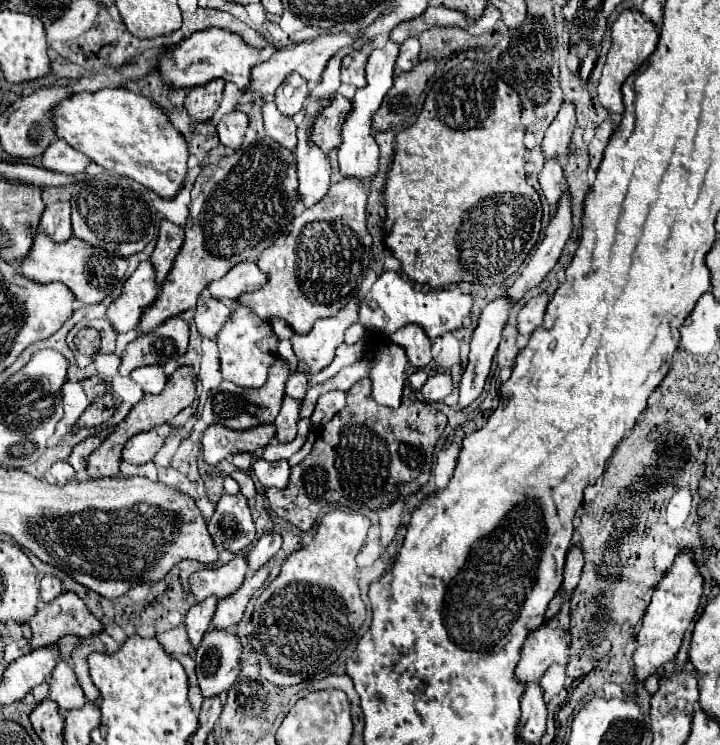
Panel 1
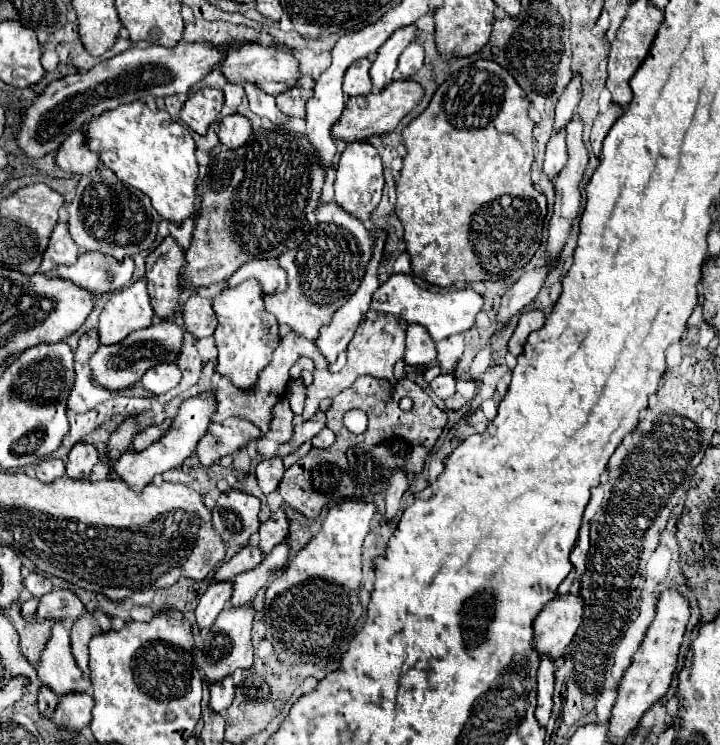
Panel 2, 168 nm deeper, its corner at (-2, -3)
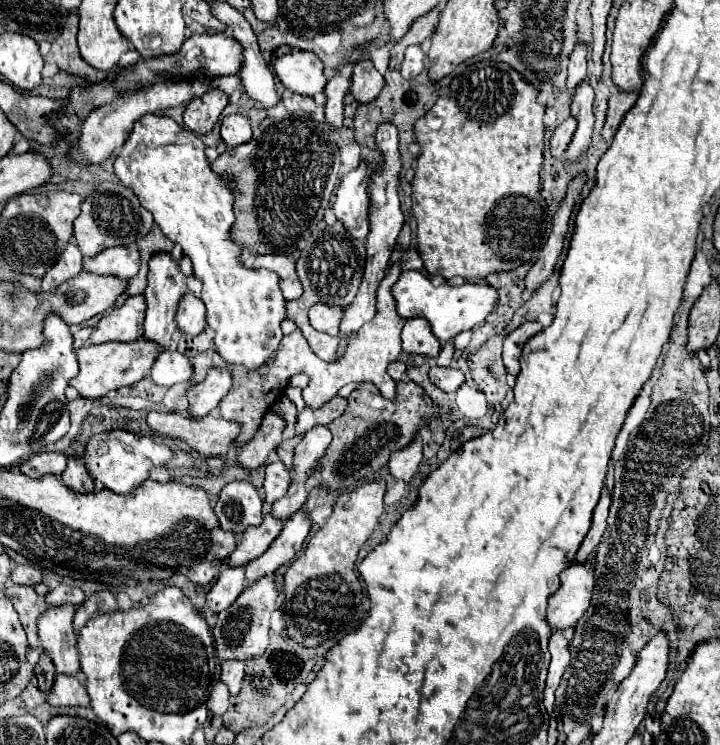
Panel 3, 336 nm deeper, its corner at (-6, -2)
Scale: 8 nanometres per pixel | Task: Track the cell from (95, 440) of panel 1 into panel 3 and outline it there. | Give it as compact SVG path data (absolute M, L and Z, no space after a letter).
M80 457L68 459L68 467L62 473L62 481L64 485L68 485L72 491L78 491L78 493L88 493L94 489L94 481L88 475L88 469Z

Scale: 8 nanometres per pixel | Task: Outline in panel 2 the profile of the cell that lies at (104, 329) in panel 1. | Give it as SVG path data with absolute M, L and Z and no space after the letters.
M96 330L84 332L84 334L80 336L78 350L76 350L76 354L74 354L76 362L82 362L82 364L84 364L84 362L88 360L88 356L92 356L92 352L96 352L98 346L100 346L100 342L98 342L98 332L96 332Z

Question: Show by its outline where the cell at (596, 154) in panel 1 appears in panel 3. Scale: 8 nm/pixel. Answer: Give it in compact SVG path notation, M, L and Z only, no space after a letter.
M616 91L610 101L608 101L608 111L606 111L606 121L604 121L604 129L602 129L602 139L606 143L612 141L620 121L624 119L624 115L628 113L628 109L636 103L638 93L626 93L626 91Z

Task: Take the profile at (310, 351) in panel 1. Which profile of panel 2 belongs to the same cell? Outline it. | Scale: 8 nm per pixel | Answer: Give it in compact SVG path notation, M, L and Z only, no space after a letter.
M384 230L376 232L376 238L374 238L374 252L372 252L372 258L370 258L370 262L368 262L368 266L366 266L366 274L364 274L364 278L362 278L358 290L356 290L356 292L352 294L352 298L334 314L332 322L326 324L326 326L320 330L320 338L316 340L316 346L320 348L320 352L324 354L324 358L326 358L328 362L334 362L336 356L338 356L342 350L346 350L346 346L348 346L348 342L352 340L356 328L360 326L360 322L364 320L366 312L370 310L372 294L374 294L374 290L380 286L380 282L378 282L378 264L380 264L380 258L382 258L384 242L386 242L386 232L384 232Z

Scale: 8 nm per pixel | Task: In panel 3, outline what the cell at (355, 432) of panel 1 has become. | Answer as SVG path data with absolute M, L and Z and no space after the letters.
M398 381L396 391L396 401L384 399L378 387L370 383L360 383L360 387L350 393L344 415L328 425L334 439L314 467L314 471L322 475L322 485L326 489L338 493L354 489L360 479L372 477L384 469L392 451L408 447L412 437L416 437L424 425L440 419L440 405L436 405L418 383Z

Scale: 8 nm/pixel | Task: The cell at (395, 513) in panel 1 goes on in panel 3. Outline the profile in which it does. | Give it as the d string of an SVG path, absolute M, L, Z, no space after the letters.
M420 435L402 451L394 451L390 455L390 475L396 479L396 481L404 481L404 483L410 483L412 477L416 475L418 471L418 465L422 461L422 439Z

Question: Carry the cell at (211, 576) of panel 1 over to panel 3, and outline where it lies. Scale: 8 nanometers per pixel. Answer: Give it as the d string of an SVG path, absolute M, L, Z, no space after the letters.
M266 515L262 525L248 527L242 533L242 541L238 543L236 551L230 555L228 565L230 567L240 567L240 565L246 565L252 559L260 557L270 547L270 543L278 537L280 531L282 531L282 521L274 519L272 515Z

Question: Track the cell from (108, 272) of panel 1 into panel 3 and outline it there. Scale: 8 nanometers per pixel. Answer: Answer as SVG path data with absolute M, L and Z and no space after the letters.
M112 247L92 259L84 259L84 271L96 275L116 275L124 281L132 279L140 269L138 247Z

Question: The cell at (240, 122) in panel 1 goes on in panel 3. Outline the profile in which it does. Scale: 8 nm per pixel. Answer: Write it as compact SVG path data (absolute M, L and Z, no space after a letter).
M236 113L236 115L228 115L222 119L222 139L228 149L248 143L250 137L252 137L252 129L250 129L250 121L246 115Z

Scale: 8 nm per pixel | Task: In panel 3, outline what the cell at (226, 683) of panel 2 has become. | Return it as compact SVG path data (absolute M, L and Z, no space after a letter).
M224 661L220 667L220 681L230 689L232 695L240 693L244 679L244 663L242 661Z

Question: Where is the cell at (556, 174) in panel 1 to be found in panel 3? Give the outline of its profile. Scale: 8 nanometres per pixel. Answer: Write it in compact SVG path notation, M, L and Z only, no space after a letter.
M568 117L562 125L558 125L552 133L552 139L550 139L550 151L556 159L562 159L564 157L564 151L568 147L568 143L572 141L572 135L576 131L576 121L574 117Z

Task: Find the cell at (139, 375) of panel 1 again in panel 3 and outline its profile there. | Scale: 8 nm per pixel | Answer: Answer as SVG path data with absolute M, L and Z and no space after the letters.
M164 351L158 355L150 373L152 381L162 387L172 387L180 381L188 381L192 377L192 365L186 355L178 351Z

